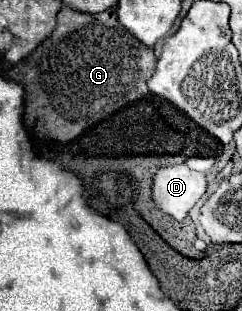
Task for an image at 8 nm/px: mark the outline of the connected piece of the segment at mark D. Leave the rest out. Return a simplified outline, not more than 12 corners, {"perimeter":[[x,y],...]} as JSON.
{"perimeter":[[187,165],[153,175],[153,203],[181,221],[205,193]]}

